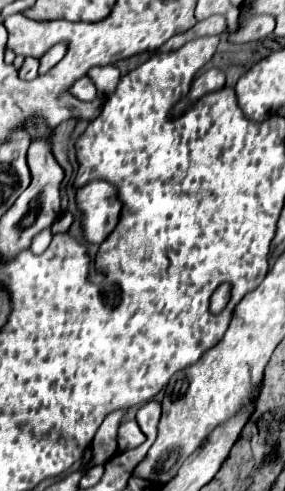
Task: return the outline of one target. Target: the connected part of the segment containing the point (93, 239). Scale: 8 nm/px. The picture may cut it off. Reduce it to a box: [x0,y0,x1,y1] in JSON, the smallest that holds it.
[75,181,121,245]

